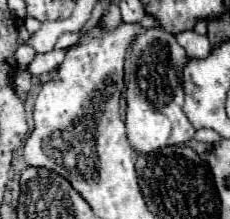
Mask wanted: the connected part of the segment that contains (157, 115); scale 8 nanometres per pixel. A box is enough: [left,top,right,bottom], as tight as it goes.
[125,27,195,153]

